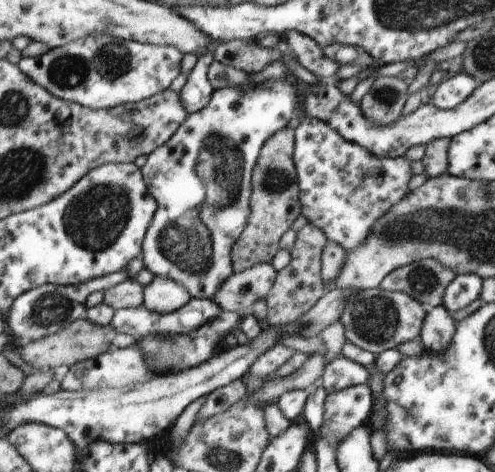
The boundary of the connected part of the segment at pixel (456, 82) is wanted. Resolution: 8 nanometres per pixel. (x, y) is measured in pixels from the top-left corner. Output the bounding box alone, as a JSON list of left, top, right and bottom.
[429,70,475,110]

